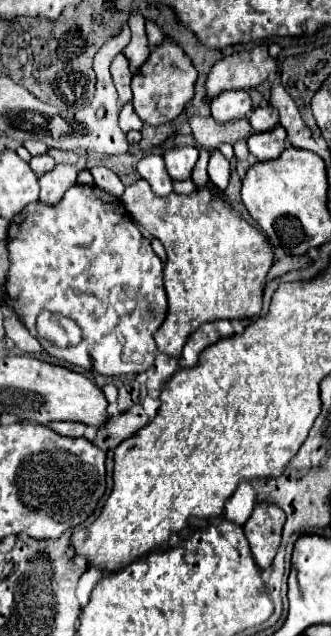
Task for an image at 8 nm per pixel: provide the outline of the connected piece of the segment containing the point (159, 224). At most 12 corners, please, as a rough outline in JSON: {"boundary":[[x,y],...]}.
{"boundary":[[224,192],[122,194],[168,254],[158,352],[254,318],[268,238]]}

